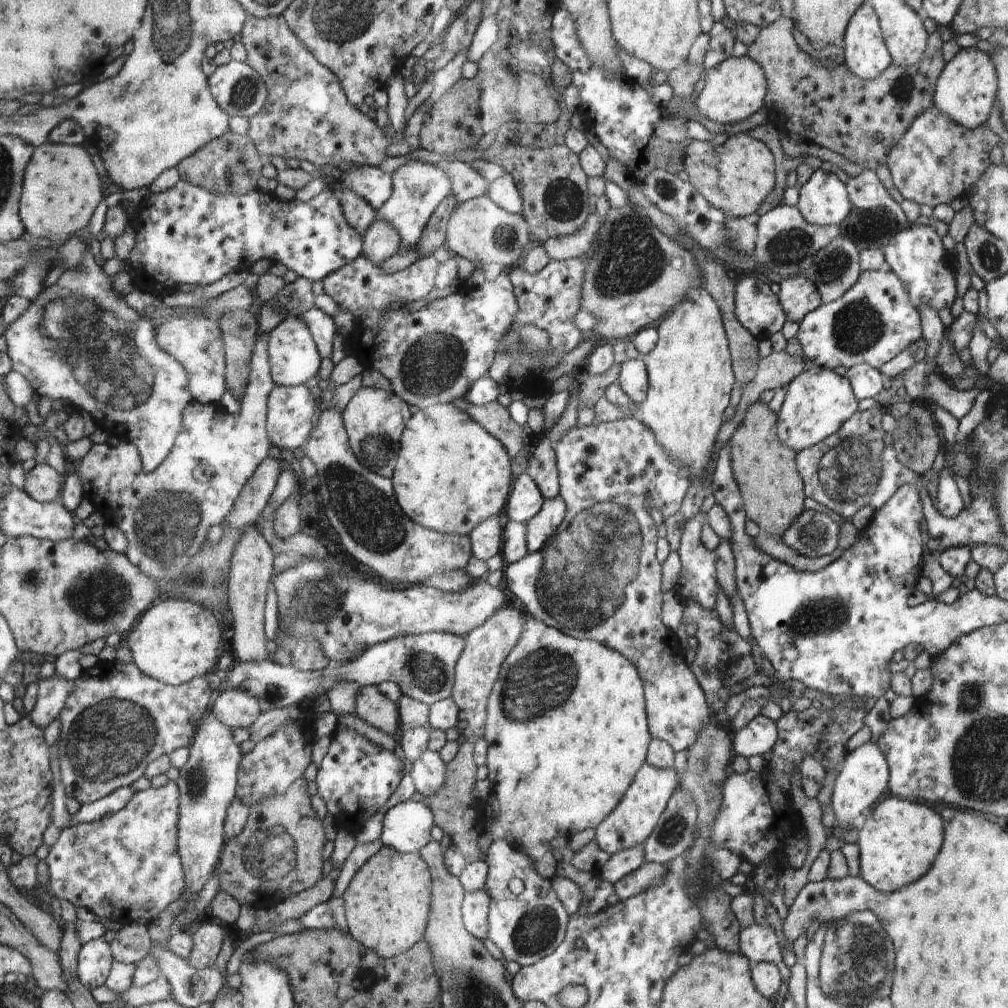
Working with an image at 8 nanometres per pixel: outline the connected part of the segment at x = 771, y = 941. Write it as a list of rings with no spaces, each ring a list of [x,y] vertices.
[[[752,922],[750,926],[742,926],[739,931],[740,953],[747,958],[750,962],[750,966],[758,964],[758,962],[770,962],[778,968],[783,982],[788,982],[790,978],[790,969],[783,961],[780,946],[778,944],[778,938],[774,933],[774,930],[770,926],[761,926]]]

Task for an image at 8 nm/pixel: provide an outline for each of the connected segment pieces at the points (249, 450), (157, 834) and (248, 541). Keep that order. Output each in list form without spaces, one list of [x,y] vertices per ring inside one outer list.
[[[270,332],[256,340],[254,358],[251,360],[250,383],[241,400],[239,414],[222,414],[220,403],[201,404],[194,400],[185,412],[183,431],[180,432],[176,448],[169,458],[155,472],[147,472],[142,454],[134,442],[121,440],[118,446],[108,443],[96,444],[84,460],[76,464],[76,474],[82,480],[86,496],[93,502],[98,513],[109,523],[126,532],[130,540],[127,556],[141,570],[164,586],[168,580],[180,580],[188,572],[190,556],[196,556],[206,546],[206,534],[210,528],[222,524],[232,511],[240,492],[252,478],[258,464],[269,454],[271,447],[267,434],[268,398],[275,381],[272,379],[272,366],[268,354]]]
[[[177,781],[161,788],[150,787],[138,792],[132,802],[118,814],[94,823],[77,824],[64,829],[58,844],[49,850],[46,859],[51,871],[53,892],[56,897],[70,901],[97,915],[119,922],[149,925],[177,900],[188,888],[184,860],[180,855],[179,834],[181,822],[181,790]]]
[[[254,526],[244,530],[232,559],[231,571],[228,574],[228,610],[231,612],[229,623],[229,649],[240,662],[266,662],[272,658],[268,649],[268,636],[265,634],[264,609],[267,588],[271,582],[274,569],[274,557],[268,542]]]

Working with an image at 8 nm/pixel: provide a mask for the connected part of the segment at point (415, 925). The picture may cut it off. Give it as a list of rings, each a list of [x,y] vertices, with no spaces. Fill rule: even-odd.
[[[383,845],[354,874],[342,894],[352,938],[383,959],[410,951],[424,937],[430,914],[431,887],[430,870],[418,851],[396,852]]]

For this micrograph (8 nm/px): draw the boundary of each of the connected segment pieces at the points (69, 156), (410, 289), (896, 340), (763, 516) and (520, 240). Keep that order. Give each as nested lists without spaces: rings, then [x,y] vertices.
[[[52,143],[39,146],[28,166],[21,200],[21,216],[27,232],[36,241],[54,236],[70,238],[88,228],[96,208],[106,198],[102,185],[92,154],[84,146]]]
[[[360,255],[356,260],[346,264],[337,272],[332,272],[323,280],[326,295],[342,307],[351,312],[359,321],[366,320],[368,310],[382,312],[392,305],[406,306],[417,303],[426,297],[436,287],[435,278],[439,263],[434,256],[420,257],[406,270],[396,273],[386,273],[380,265],[372,264],[366,256]]]
[[[887,269],[863,272],[859,282],[846,295],[816,308],[811,314],[804,316],[799,326],[800,330],[796,338],[802,346],[804,357],[818,368],[826,369],[834,369],[838,366],[850,369],[861,363],[880,369],[903,352],[909,344],[918,343],[918,340],[923,338],[922,318],[918,310],[912,306],[900,278]]]
[[[762,402],[748,406],[742,424],[729,439],[732,448],[732,468],[736,484],[742,494],[747,519],[764,529],[774,539],[780,540],[805,510],[806,491],[796,467],[797,453],[788,449],[778,436],[779,418]]]
[[[486,195],[458,204],[448,220],[446,248],[454,256],[467,258],[475,265],[496,263],[505,267],[508,264],[517,266],[516,262],[520,260],[520,248],[522,248],[522,258],[528,252],[526,242],[530,242],[530,232],[524,218],[499,208]]]

